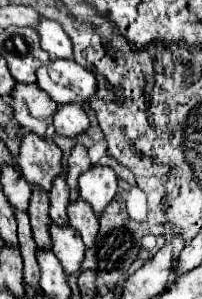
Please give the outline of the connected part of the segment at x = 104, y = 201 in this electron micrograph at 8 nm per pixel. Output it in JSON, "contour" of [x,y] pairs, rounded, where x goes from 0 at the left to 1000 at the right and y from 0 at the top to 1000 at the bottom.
{"contour":[[[455,555],[455,569],[396,589],[386,615],[396,656],[455,689],[465,716],[495,722],[574,656],[584,589],[535,555]]]}

